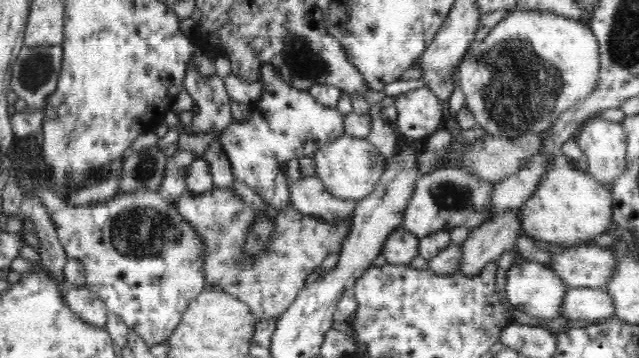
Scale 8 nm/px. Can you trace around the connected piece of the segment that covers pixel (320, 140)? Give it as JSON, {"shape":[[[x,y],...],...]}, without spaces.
{"shape":[[[264,65],[261,69],[260,78],[264,84],[264,91],[259,100],[251,101],[250,108],[252,119],[250,121],[234,121],[223,129],[218,140],[223,147],[224,153],[232,164],[232,173],[238,181],[244,181],[252,190],[276,209],[283,209],[290,206],[290,188],[288,183],[291,179],[286,174],[284,164],[290,159],[300,157],[311,157],[324,145],[338,139],[345,134],[345,117],[342,116],[336,107],[320,105],[316,98],[307,90],[296,89],[288,82],[282,80],[282,76],[276,72],[272,65]]]}

